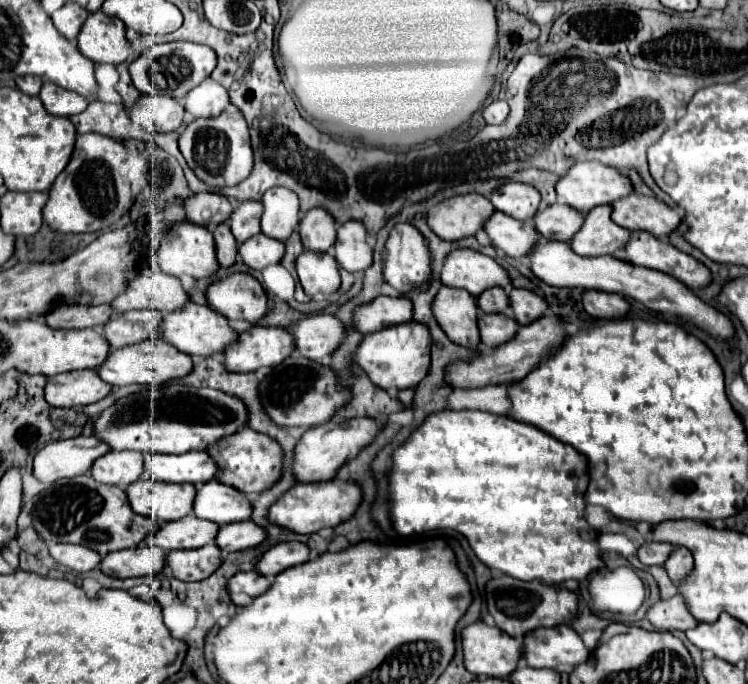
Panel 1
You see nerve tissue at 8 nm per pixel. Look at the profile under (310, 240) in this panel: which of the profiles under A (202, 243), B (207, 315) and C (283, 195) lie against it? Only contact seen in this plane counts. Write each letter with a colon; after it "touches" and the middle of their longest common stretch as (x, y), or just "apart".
A: apart
B: apart
C: touches (299, 221)

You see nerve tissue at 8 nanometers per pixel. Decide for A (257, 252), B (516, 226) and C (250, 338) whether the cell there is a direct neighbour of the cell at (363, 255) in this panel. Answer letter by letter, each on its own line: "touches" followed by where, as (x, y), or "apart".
A: apart
B: apart
C: apart

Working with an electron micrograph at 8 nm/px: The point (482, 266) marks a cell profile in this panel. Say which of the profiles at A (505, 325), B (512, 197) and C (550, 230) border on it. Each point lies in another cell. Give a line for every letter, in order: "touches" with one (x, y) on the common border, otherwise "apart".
A: apart
B: apart
C: apart

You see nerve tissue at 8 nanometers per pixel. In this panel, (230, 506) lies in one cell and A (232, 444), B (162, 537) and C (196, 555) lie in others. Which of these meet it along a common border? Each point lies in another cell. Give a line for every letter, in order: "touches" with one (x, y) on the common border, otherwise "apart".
A: touches (230, 485)
B: touches (206, 518)
C: apart

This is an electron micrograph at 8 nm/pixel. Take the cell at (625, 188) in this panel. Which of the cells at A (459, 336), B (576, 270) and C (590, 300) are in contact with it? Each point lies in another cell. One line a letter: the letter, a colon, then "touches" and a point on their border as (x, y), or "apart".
A: apart
B: apart
C: apart

